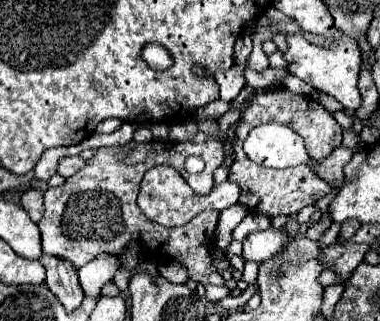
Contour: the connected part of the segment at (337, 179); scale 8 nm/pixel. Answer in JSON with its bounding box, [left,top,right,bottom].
[313,147,353,187]

